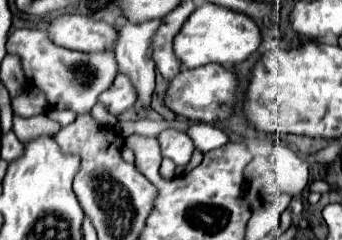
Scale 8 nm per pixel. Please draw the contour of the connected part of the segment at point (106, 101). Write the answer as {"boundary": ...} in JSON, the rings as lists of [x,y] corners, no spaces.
{"boundary":[[[117,75],[113,85],[105,93],[101,93],[101,97],[97,99],[97,103],[101,103],[115,117],[119,117],[123,111],[131,109],[135,105],[135,101],[137,101],[137,95],[133,91],[129,77],[125,77],[125,75]]]}

